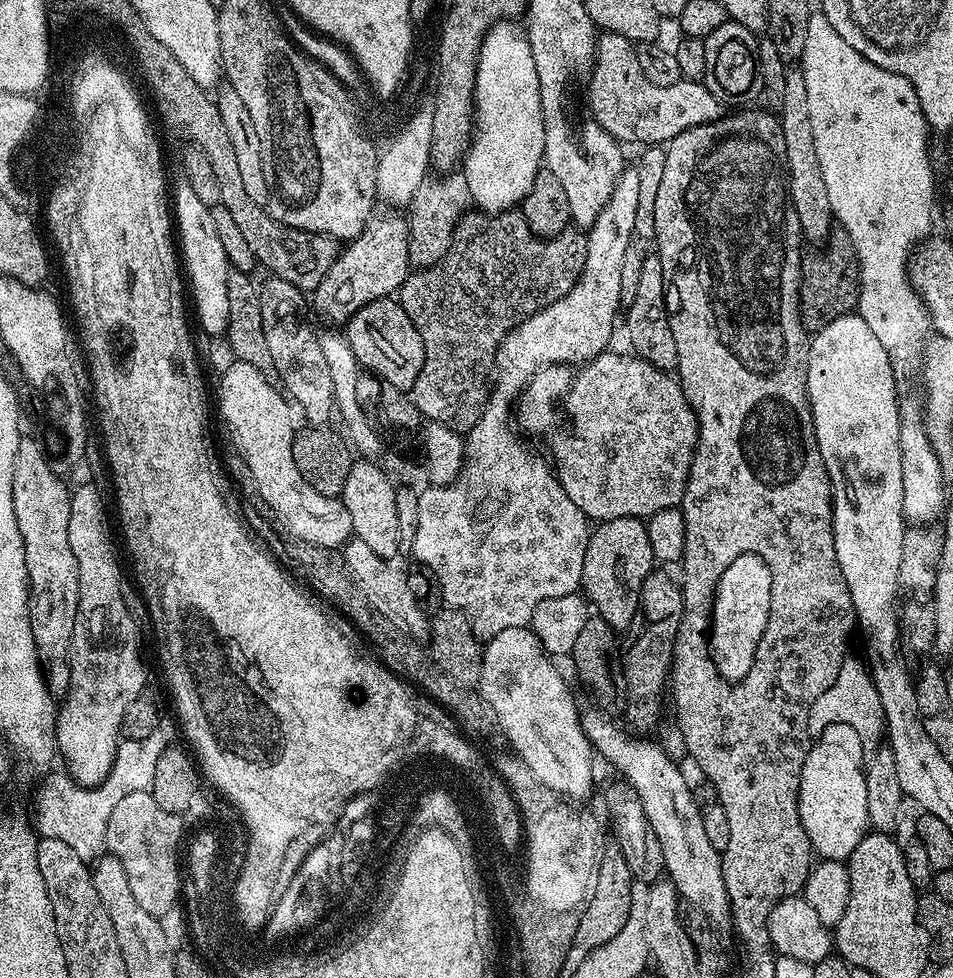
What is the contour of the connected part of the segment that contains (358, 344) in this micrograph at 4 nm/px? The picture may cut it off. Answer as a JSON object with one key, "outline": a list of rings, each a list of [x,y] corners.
{"outline":[[[385,298],[375,300],[358,314],[354,314],[347,322],[346,335],[350,350],[354,350],[354,358],[361,369],[373,372],[383,383],[401,390],[411,390],[414,378],[418,378],[418,370],[422,368],[422,338],[410,322],[406,310],[400,305],[399,299]]]}

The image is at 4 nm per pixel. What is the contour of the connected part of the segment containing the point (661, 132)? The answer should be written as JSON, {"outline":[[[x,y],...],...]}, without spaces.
{"outline":[[[604,32],[597,39],[596,59],[586,84],[586,108],[591,119],[618,142],[629,140],[639,146],[664,146],[678,134],[694,126],[719,120],[725,115],[725,105],[714,98],[714,94],[710,94],[708,87],[699,80],[682,78],[670,86],[650,82],[650,78],[642,74],[642,66],[638,66],[636,50],[637,45],[622,38],[622,34]]]}

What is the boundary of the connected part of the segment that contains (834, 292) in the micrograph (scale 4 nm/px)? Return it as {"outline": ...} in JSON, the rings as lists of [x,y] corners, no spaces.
{"outline":[[[833,231],[821,248],[821,252],[807,253],[800,262],[800,317],[809,330],[819,330],[834,318],[849,315],[860,302],[860,263],[848,233]]]}

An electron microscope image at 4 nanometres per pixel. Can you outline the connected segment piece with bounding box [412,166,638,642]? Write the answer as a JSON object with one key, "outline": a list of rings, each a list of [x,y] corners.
{"outline":[[[635,166],[625,167],[624,173],[618,178],[614,186],[614,194],[610,194],[610,202],[602,208],[602,214],[592,223],[592,227],[587,229],[588,254],[586,256],[586,266],[578,278],[578,282],[558,302],[538,310],[533,316],[527,316],[521,320],[512,331],[506,333],[504,340],[496,351],[496,363],[494,365],[494,383],[488,393],[488,403],[484,405],[484,413],[478,418],[478,422],[473,428],[469,428],[466,433],[466,459],[463,468],[449,484],[437,484],[428,486],[420,492],[418,498],[418,534],[414,534],[414,546],[412,556],[427,571],[433,572],[436,580],[440,583],[440,599],[447,607],[457,608],[470,622],[474,634],[482,642],[487,642],[494,638],[494,634],[502,634],[502,630],[511,628],[527,628],[531,625],[532,615],[538,606],[538,602],[546,602],[546,598],[562,598],[566,594],[577,594],[581,591],[582,582],[582,562],[586,558],[586,546],[590,535],[590,521],[588,517],[570,502],[570,494],[560,485],[560,480],[555,471],[547,463],[543,464],[536,456],[531,456],[528,452],[523,452],[516,445],[516,440],[512,437],[514,429],[514,405],[519,401],[520,393],[531,380],[532,375],[539,369],[549,364],[567,364],[569,366],[579,366],[593,360],[601,352],[609,347],[612,340],[612,323],[616,320],[616,311],[622,308],[620,302],[620,291],[622,290],[622,258],[626,258],[626,246],[630,246],[630,234],[634,234],[634,214],[638,211],[638,170]]]}

